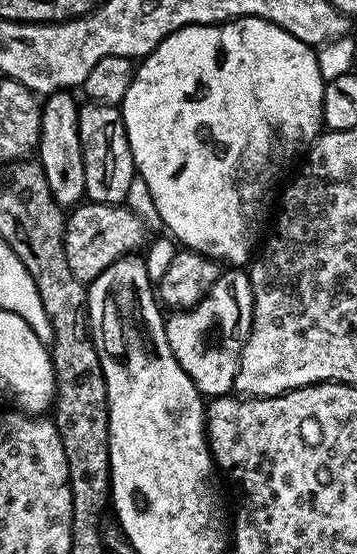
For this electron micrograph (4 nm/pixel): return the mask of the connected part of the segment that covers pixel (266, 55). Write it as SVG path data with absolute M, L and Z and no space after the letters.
M240 16L218 24L188 24L185 28L179 28L168 34L140 64L143 65L140 68L138 65L134 69L121 111L131 153L135 159L135 167L138 175L143 176L148 183L149 194L152 195L155 203L154 211L159 214L164 226L168 228L164 229L184 249L202 252L204 256L222 258L224 261L227 259L231 263L228 265L231 266L246 265L260 243L259 231L262 230L263 223L267 220L267 211L271 208L267 195L275 188L275 175L278 174L279 168L285 167L290 160L297 159L299 155L300 159L325 128L323 122L325 81L319 73L319 57L316 49L310 44L301 42L295 36L290 36L284 28L279 27L278 24L272 24L270 20L263 20L260 16Z

